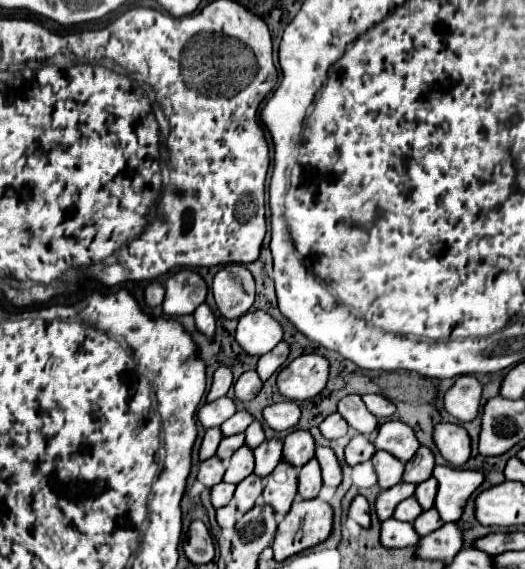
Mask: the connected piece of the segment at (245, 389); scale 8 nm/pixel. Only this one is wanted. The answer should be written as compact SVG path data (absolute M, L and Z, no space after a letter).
M246 371L240 375L240 379L234 383L234 393L236 393L236 399L242 399L242 401L250 401L254 399L262 389L262 379L258 377L256 371Z

